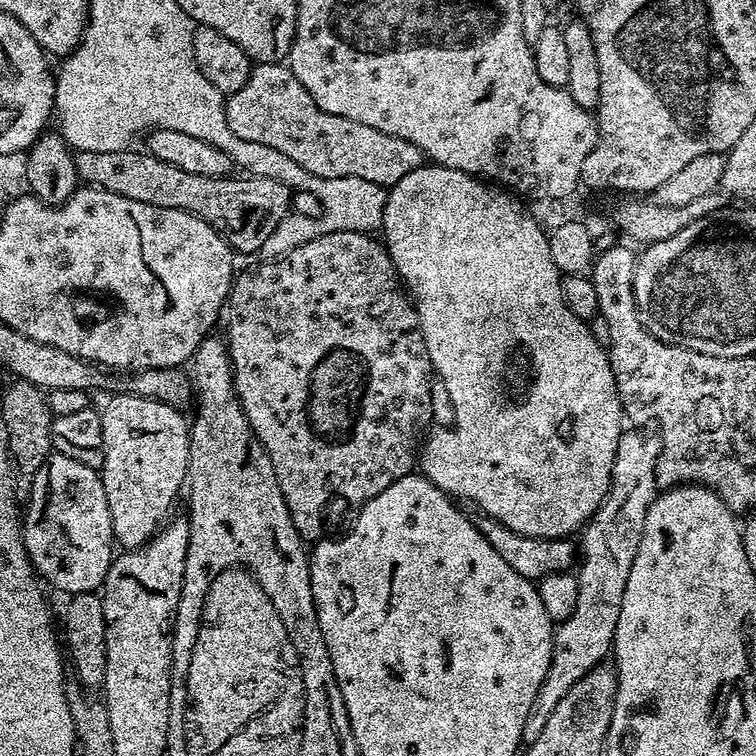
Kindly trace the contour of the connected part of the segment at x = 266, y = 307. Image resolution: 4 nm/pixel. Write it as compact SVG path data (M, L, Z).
M327 232L314 238L314 242L306 242L306 246L294 246L294 250L282 254L278 259L265 260L257 265L257 268L252 268L241 276L239 273L233 279L232 290L228 293L226 343L232 363L232 380L236 384L236 399L240 401L258 442L262 442L274 466L282 498L286 498L286 506L301 540L315 542L325 535L324 519L331 514L332 508L341 508L342 511L351 513L354 506L366 503L374 498L374 494L382 494L382 490L386 490L390 482L398 482L398 478L409 475L417 467L422 441L432 424L432 363L420 329L416 306L396 272L388 249L375 235L366 232Z

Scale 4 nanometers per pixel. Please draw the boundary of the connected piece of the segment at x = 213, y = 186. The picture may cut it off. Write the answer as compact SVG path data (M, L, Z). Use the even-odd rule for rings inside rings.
M147 151L132 152L76 152L76 175L85 185L101 188L107 192L118 194L122 198L134 198L134 202L146 202L146 206L158 206L159 208L173 208L174 210L186 210L198 218L202 218L233 250L233 253L252 252L259 253L262 242L270 238L278 222L286 218L292 212L293 189L288 188L282 182L274 178L262 178L261 176L241 175L241 180L236 174L219 176L218 178L206 178L206 174L190 174L187 170L178 170L178 166L170 166L170 162L162 162L158 158L149 156Z

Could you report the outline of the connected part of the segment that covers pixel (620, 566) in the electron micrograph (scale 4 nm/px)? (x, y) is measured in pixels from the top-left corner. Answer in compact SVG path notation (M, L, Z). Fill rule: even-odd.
M625 430L620 434L618 454L614 458L612 485L602 506L588 519L578 536L578 602L570 618L559 621L552 637L550 670L538 690L534 706L524 727L525 745L533 744L542 734L554 706L570 694L570 686L578 678L586 678L590 670L601 667L612 650L614 630L618 630L618 614L622 614L622 594L626 594L626 578L630 578L630 566L634 566L634 554L638 554L638 542L642 542L642 530L646 526L646 514L658 495L656 487L656 463L660 453L660 437L647 436L644 430Z

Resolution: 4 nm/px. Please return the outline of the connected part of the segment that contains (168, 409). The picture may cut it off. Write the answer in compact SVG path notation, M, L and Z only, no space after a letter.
M122 392L111 397L112 400L105 408L102 408L100 417L102 418L102 442L104 443L104 467L99 469L100 481L104 484L106 490L106 502L110 502L110 522L112 523L113 541L121 549L131 550L134 548L143 548L157 532L160 531L162 525L169 519L168 511L172 508L172 503L176 500L176 495L181 495L182 489L185 487L188 479L188 434L190 431L189 421L184 420L185 413L181 409L174 408L169 404L163 404L157 400L150 398L142 398L141 396L131 396L129 392Z

